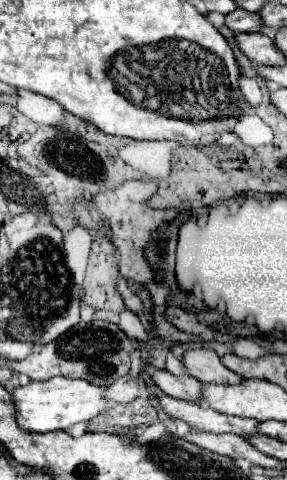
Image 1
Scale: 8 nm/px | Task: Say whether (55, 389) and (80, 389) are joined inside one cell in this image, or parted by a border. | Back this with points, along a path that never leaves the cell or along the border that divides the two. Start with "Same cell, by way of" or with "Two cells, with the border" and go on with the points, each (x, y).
Same cell, by way of (67, 391)

